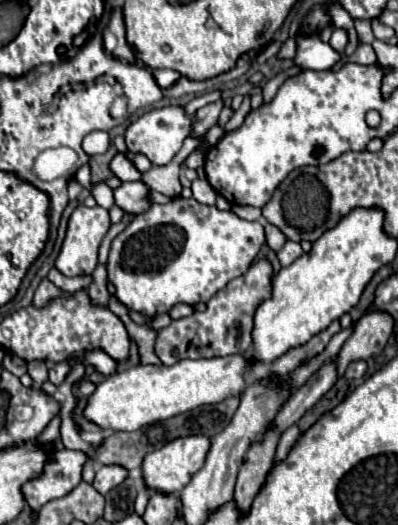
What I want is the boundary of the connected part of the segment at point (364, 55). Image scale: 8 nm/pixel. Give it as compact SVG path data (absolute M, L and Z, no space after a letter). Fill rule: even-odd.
M360 43L354 54L349 57L342 57L342 59L331 69L333 71L338 71L338 69L342 67L342 63L345 63L346 61L360 63L361 65L371 65L372 63L376 62L376 54L370 44Z

